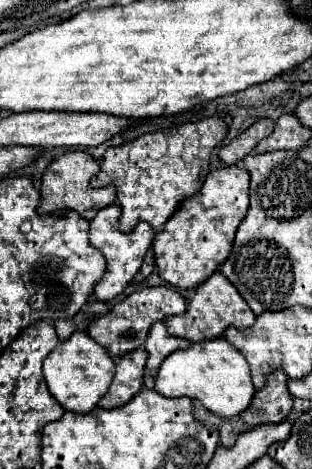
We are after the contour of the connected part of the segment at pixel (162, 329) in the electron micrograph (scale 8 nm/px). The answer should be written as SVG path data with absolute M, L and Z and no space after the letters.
M159 321L157 325L153 325L153 329L149 331L149 337L147 337L147 343L145 343L145 349L147 349L149 357L147 357L147 365L145 365L143 385L147 389L153 389L155 375L157 375L163 359L169 357L173 351L189 349L189 347L191 347L191 341L177 339L177 337L169 335L169 331L167 331L167 327L165 327L163 321Z

